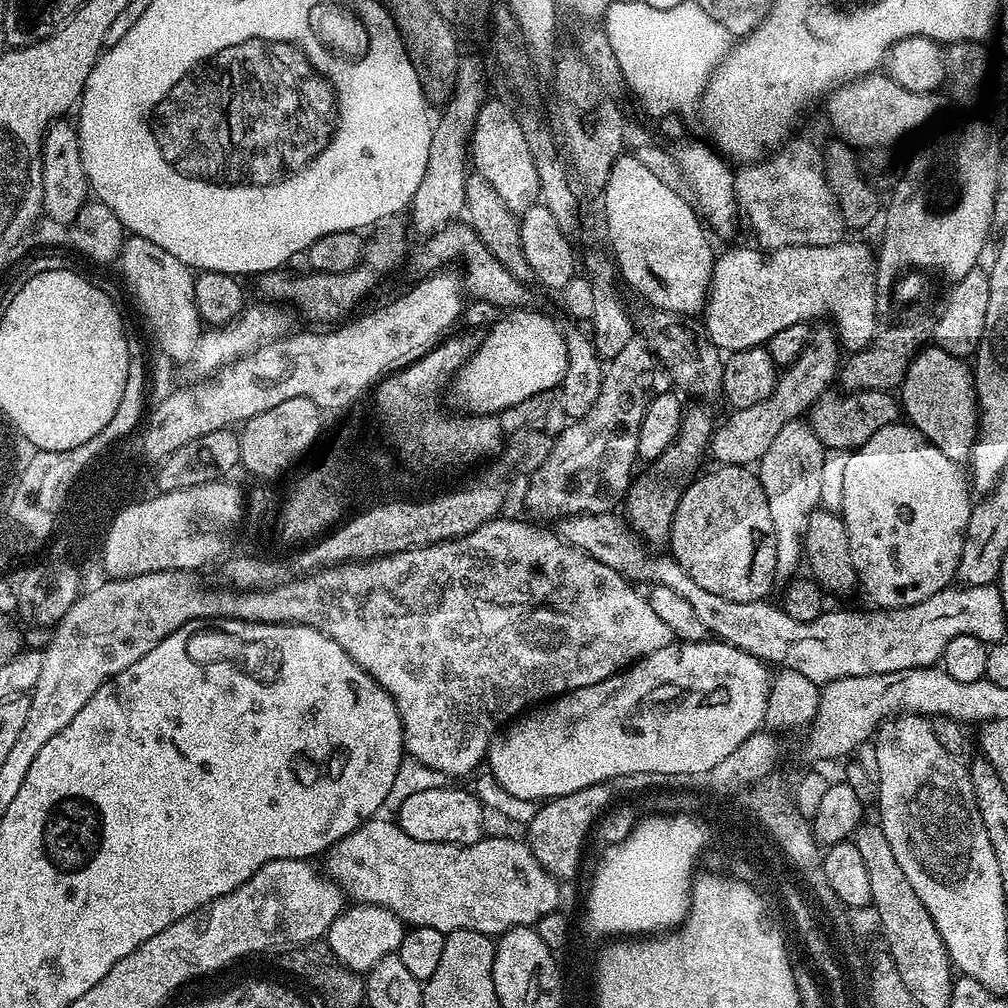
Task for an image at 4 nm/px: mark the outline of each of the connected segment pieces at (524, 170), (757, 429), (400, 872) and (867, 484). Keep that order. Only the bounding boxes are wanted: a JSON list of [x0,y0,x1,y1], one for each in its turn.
[[470,103,538,213],[710,331,842,465],[326,818,561,938],[839,422,974,609]]

